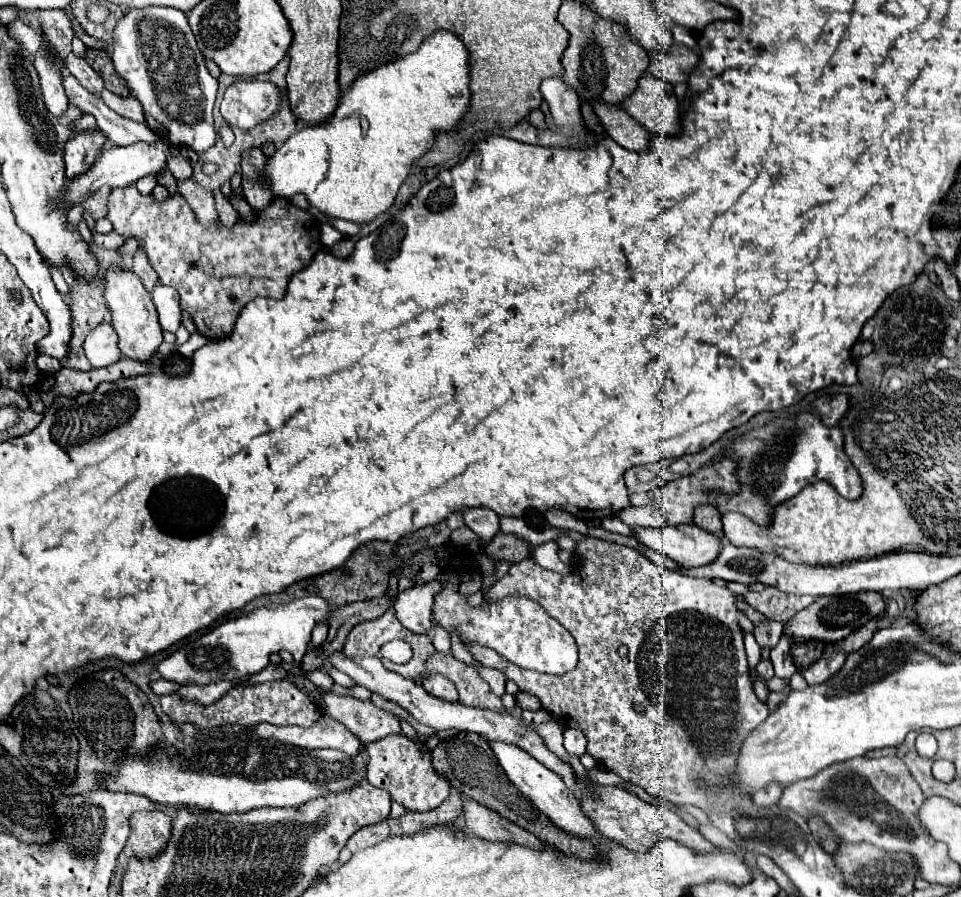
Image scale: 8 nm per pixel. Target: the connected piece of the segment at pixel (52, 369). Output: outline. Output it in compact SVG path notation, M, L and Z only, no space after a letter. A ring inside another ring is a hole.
M39 354L36 364L38 365L38 369L45 374L54 374L61 369L60 362L46 354Z

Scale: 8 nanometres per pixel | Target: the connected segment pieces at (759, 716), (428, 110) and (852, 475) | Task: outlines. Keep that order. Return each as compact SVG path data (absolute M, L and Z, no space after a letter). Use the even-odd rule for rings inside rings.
M584 537L580 541L576 541L574 547L574 555L576 555L576 567L572 567L570 573L562 575L562 573L554 573L548 569L538 567L530 557L512 565L508 569L508 573L496 581L490 589L486 589L484 593L484 603L494 603L498 599L506 599L512 595L524 595L528 599L536 599L536 603L554 619L560 619L562 627L566 627L566 631L570 631L570 635L574 637L576 645L578 645L578 665L576 669L572 669L566 675L546 675L546 673L538 673L538 671L530 671L530 669L522 669L514 663L510 663L508 659L504 659L502 655L498 655L494 649L476 645L476 643L466 643L468 653L480 661L486 667L498 669L506 675L506 679L514 681L520 691L526 691L534 697L540 699L542 709L548 711L550 715L554 715L554 719L564 725L564 727L574 727L578 731L582 731L588 739L586 751L596 759L596 765L602 769L608 769L612 773L616 773L622 781L632 783L636 787L642 787L648 795L652 797L664 797L666 801L674 803L674 805L696 805L706 809L706 797L702 791L698 791L696 785L696 775L702 771L726 771L730 767L734 767L734 755L742 745L742 739L754 729L758 727L766 717L768 717L768 707L762 705L758 701L758 697L754 695L752 689L752 681L750 681L750 669L748 669L748 661L746 661L746 651L744 651L744 635L742 635L742 627L738 625L738 595L734 591L730 591L728 587L722 587L720 583L714 581L702 581L702 579L686 579L682 575L676 575L676 571L658 567L654 563L650 563L642 553L638 553L636 549L618 545L618 543L610 543L610 541L602 541L596 537ZM634 705L644 705L646 711L640 715L634 711Z
M436 31L422 41L414 53L384 63L354 79L330 123L296 131L272 157L268 157L260 181L270 187L274 197L292 199L302 193L312 207L330 217L370 223L392 207L414 161L434 147L436 131L452 131L462 121L462 115L470 109L470 99L470 53L456 33Z
M808 411L780 417L766 427L746 433L726 449L726 453L736 457L740 465L738 479L742 483L742 491L732 497L718 495L718 511L738 511L756 523L768 523L770 511L776 505L816 481L830 483L846 499L858 499L862 495L862 481L848 461L842 441L842 431L838 427L824 427L820 419Z

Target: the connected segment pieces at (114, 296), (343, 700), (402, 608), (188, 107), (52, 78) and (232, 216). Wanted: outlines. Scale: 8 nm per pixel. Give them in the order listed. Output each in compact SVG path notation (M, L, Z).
M108 269L106 271L106 301L108 307L112 309L112 323L114 329L120 337L120 351L134 359L134 361L144 361L150 363L154 355L158 353L158 347L162 345L162 327L158 323L158 315L154 311L154 303L150 299L150 293L144 289L140 279L132 271L122 271L122 269Z
M323 694L322 700L326 705L326 712L338 723L344 723L344 727L362 743L376 743L378 739L384 739L386 735L398 735L402 733L400 721L378 707L374 707L370 701L358 701L350 697L340 697L334 694Z
M434 579L426 585L400 591L394 603L394 611L396 611L396 617L402 621L402 625L414 633L426 633L432 627L434 595L440 589L442 589L442 583Z
M130 9L114 29L112 63L116 73L126 81L130 95L142 103L146 123L160 141L190 147L196 153L214 147L218 133L212 109L218 81L208 73L188 17L180 9Z
M38 53L34 57L34 65L40 73L40 85L42 85L42 95L44 95L44 103L48 107L48 111L54 117L60 117L66 113L68 109L68 97L64 93L62 87L62 71L58 71L56 67L52 67L46 57L42 53Z
M214 193L214 199L216 199L216 211L220 217L220 225L228 227L228 229L234 227L234 223L238 223L238 213L232 207L232 203L228 203L222 193Z

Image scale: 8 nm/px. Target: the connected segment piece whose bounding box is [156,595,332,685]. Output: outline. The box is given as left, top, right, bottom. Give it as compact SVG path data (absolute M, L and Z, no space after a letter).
M308 595L272 609L262 607L250 615L228 619L206 633L186 639L184 645L168 659L160 661L156 669L164 679L176 681L180 685L206 685L218 683L222 679L244 679L252 673L258 673L270 665L270 655L280 651L288 651L298 663L310 647L314 627L328 623L330 613L330 603L326 603L326 599L318 599L318 595Z

